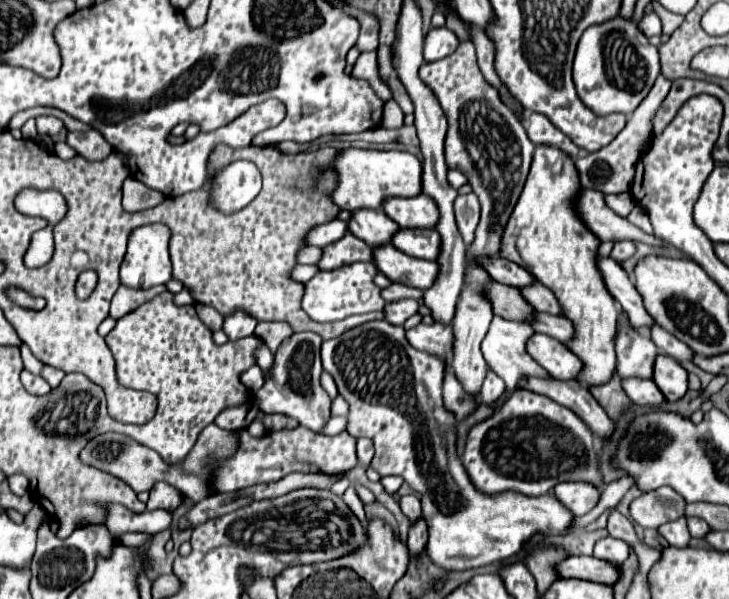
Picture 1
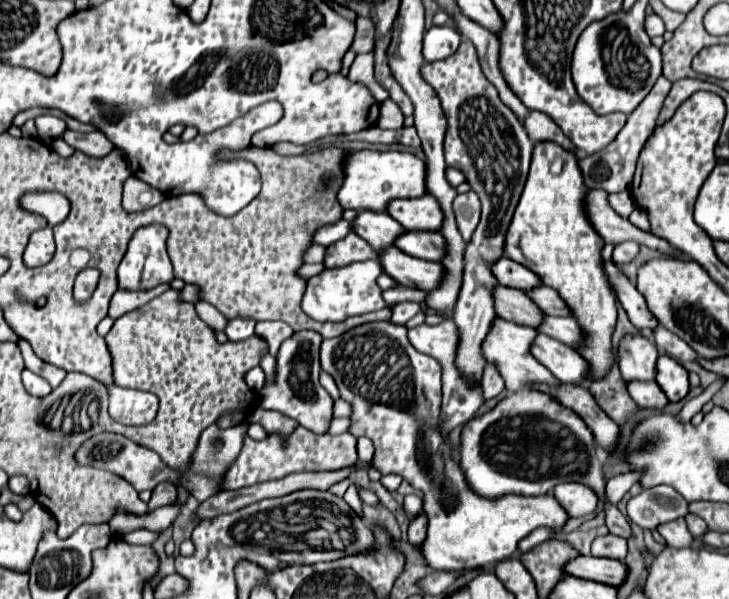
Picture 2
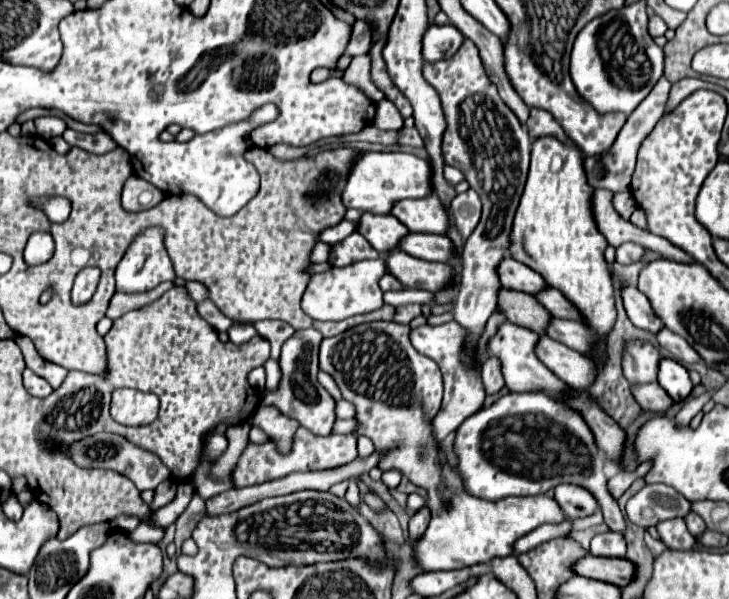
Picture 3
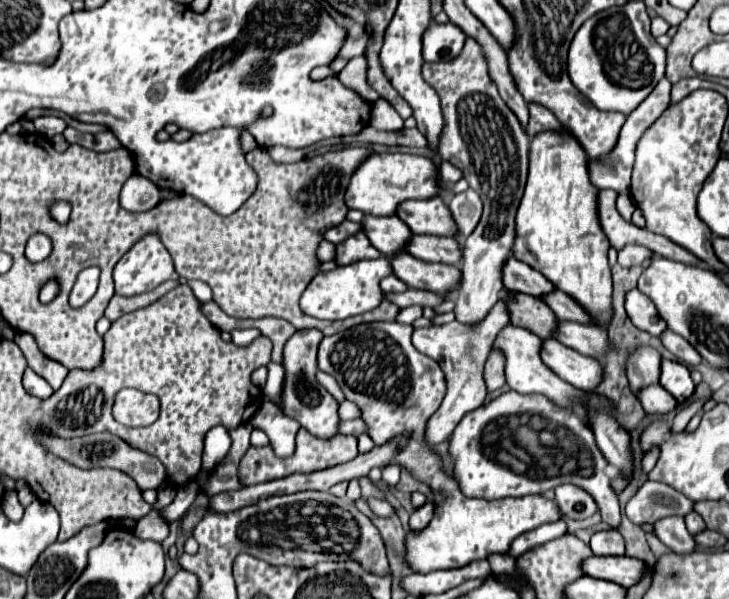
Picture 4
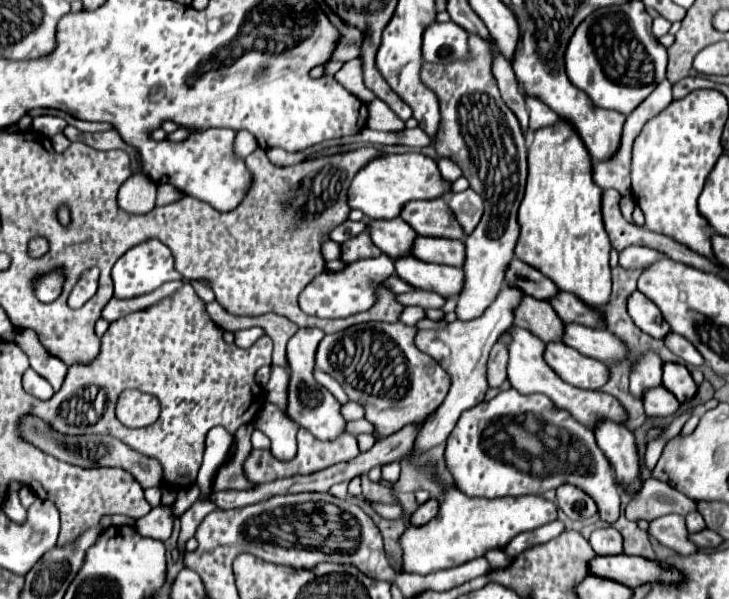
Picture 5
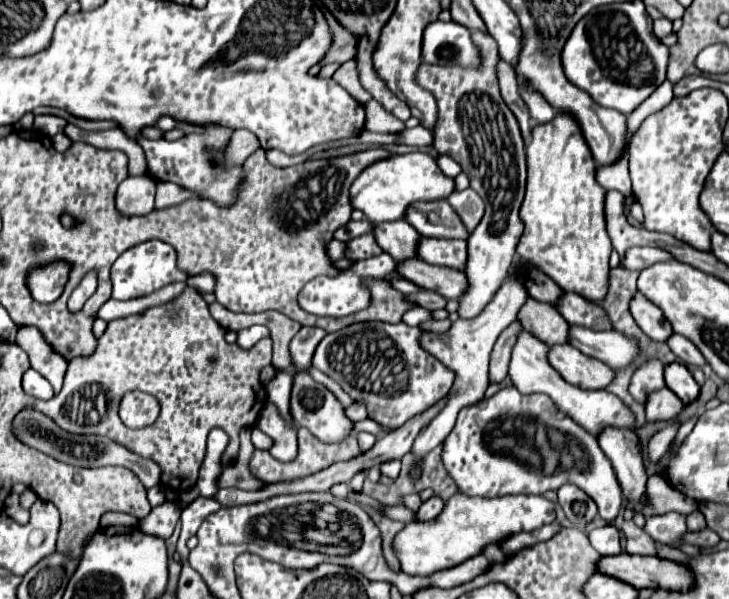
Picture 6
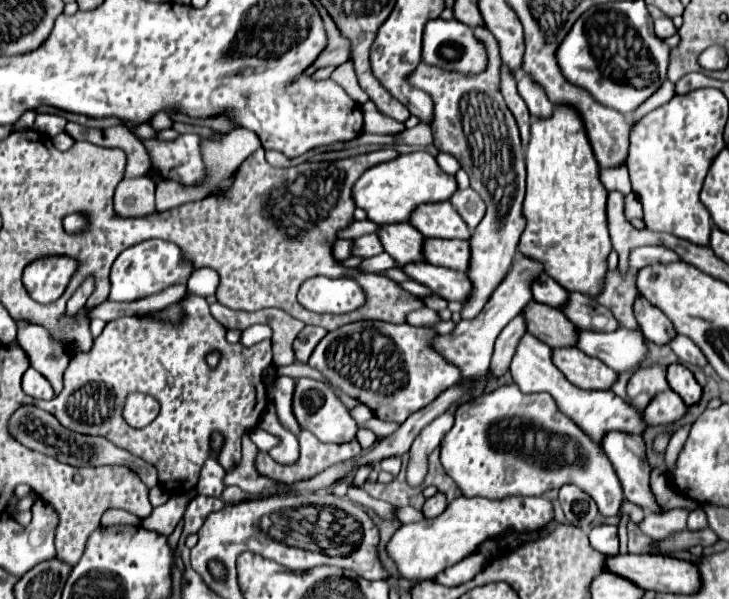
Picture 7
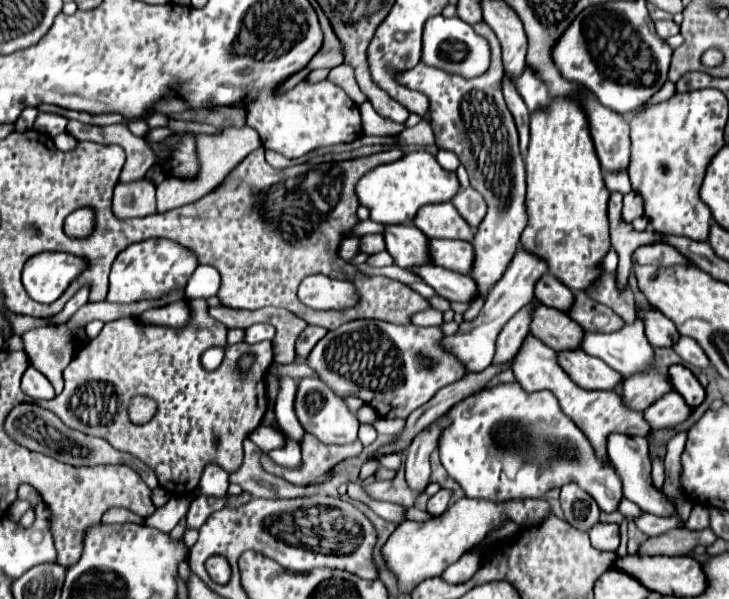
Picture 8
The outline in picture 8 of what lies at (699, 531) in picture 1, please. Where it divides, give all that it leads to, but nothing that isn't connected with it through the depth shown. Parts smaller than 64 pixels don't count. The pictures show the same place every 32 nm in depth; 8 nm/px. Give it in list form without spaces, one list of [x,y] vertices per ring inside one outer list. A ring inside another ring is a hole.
[[[694,504],[692,508],[692,514],[686,522],[686,528],[688,530],[704,530],[710,526],[710,512],[704,504]]]

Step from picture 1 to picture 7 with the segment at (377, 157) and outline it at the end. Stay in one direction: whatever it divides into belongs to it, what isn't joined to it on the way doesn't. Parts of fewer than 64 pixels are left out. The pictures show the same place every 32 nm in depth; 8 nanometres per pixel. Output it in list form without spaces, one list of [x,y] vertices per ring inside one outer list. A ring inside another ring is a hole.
[[[410,152],[398,156],[396,160],[366,170],[354,184],[354,200],[358,208],[364,208],[368,212],[368,218],[372,222],[394,224],[394,222],[408,222],[410,214],[420,204],[448,200],[450,194],[454,194],[456,190],[458,190],[456,178],[446,174],[432,154]]]

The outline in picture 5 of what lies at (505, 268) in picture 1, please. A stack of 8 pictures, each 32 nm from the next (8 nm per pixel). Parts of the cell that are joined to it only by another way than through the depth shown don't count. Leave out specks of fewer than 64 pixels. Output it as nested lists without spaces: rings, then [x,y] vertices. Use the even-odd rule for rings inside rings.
[[[514,258],[510,262],[506,280],[512,286],[522,288],[528,296],[538,298],[538,300],[550,300],[550,298],[554,298],[554,294],[560,292],[558,286],[554,286],[554,282],[550,282],[550,278],[546,278],[542,272],[534,270],[532,266],[520,262],[518,258]]]

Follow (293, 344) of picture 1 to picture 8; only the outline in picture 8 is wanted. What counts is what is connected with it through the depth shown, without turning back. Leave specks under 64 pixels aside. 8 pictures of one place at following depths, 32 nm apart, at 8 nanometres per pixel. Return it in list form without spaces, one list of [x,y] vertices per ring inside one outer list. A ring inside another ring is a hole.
[[[306,326],[306,330],[300,334],[300,338],[296,340],[296,356],[306,358],[310,354],[310,350],[314,348],[314,344],[326,334],[328,330],[320,328],[320,326]],[[302,378],[296,392],[296,416],[306,432],[324,444],[350,444],[358,440],[358,418],[348,410],[346,402],[336,396],[318,378]]]

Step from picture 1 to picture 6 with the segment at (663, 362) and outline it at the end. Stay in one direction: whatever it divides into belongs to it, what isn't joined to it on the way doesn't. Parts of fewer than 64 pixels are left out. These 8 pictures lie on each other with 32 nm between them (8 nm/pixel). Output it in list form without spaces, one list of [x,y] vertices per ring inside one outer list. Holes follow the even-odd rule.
[[[680,362],[668,364],[666,370],[664,370],[664,378],[666,378],[666,386],[668,386],[684,404],[694,402],[694,400],[700,396],[700,386],[696,384],[694,376],[690,374],[690,370],[688,370],[684,364],[680,364]]]

